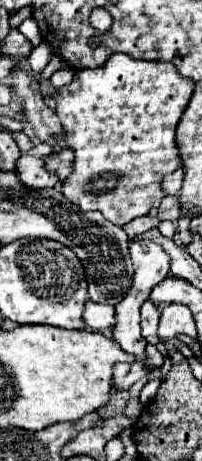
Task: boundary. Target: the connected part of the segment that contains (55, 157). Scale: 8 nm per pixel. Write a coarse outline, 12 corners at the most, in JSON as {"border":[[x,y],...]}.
{"border":[[73,149],[45,157],[45,169],[61,181],[73,171]]}

